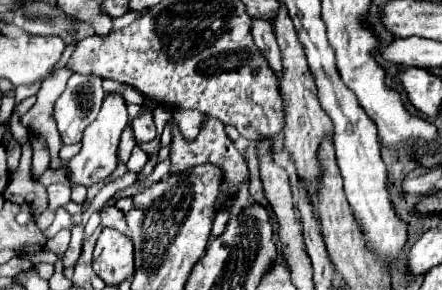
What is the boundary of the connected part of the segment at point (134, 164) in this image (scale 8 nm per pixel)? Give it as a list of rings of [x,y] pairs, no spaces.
[[[135,146],[133,152],[131,152],[131,158],[127,162],[127,170],[129,172],[139,172],[145,166],[145,162],[147,162],[147,154],[139,146]]]

